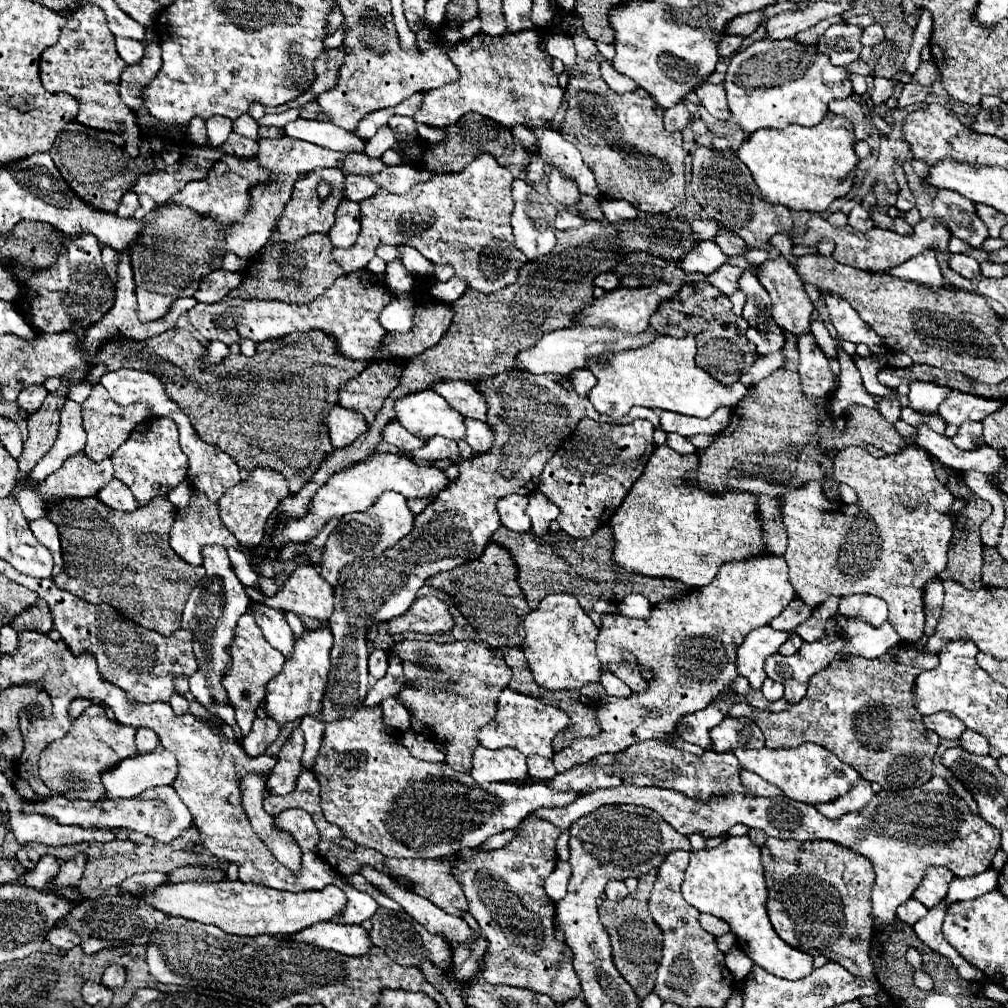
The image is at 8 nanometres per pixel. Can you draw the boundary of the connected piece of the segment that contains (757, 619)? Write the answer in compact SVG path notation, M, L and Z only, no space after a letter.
M759 554L747 560L725 562L719 568L719 574L707 586L689 590L679 600L665 600L651 608L651 614L643 620L627 618L621 614L601 614L601 626L597 636L597 656L603 666L609 664L625 664L623 652L631 652L637 660L637 666L651 670L653 678L649 680L649 688L645 694L633 694L631 698L605 698L597 710L597 720L601 734L595 738L577 738L565 750L553 756L553 764L559 772L569 770L577 764L589 762L597 754L617 754L625 748L643 742L647 738L663 738L675 730L679 718L703 710L715 698L733 698L735 690L731 684L737 680L737 648L745 640L745 636L761 626L767 626L777 614L785 610L785 606L795 598L795 590L787 578L787 564L783 556Z

